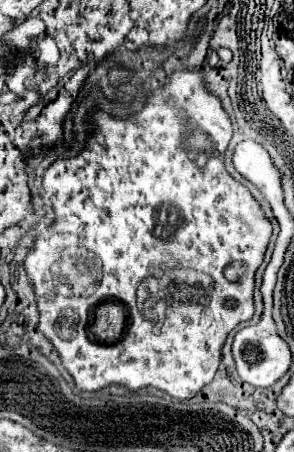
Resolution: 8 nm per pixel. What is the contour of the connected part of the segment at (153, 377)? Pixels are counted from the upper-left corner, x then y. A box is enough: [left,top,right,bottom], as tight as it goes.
[24,72,272,400]

